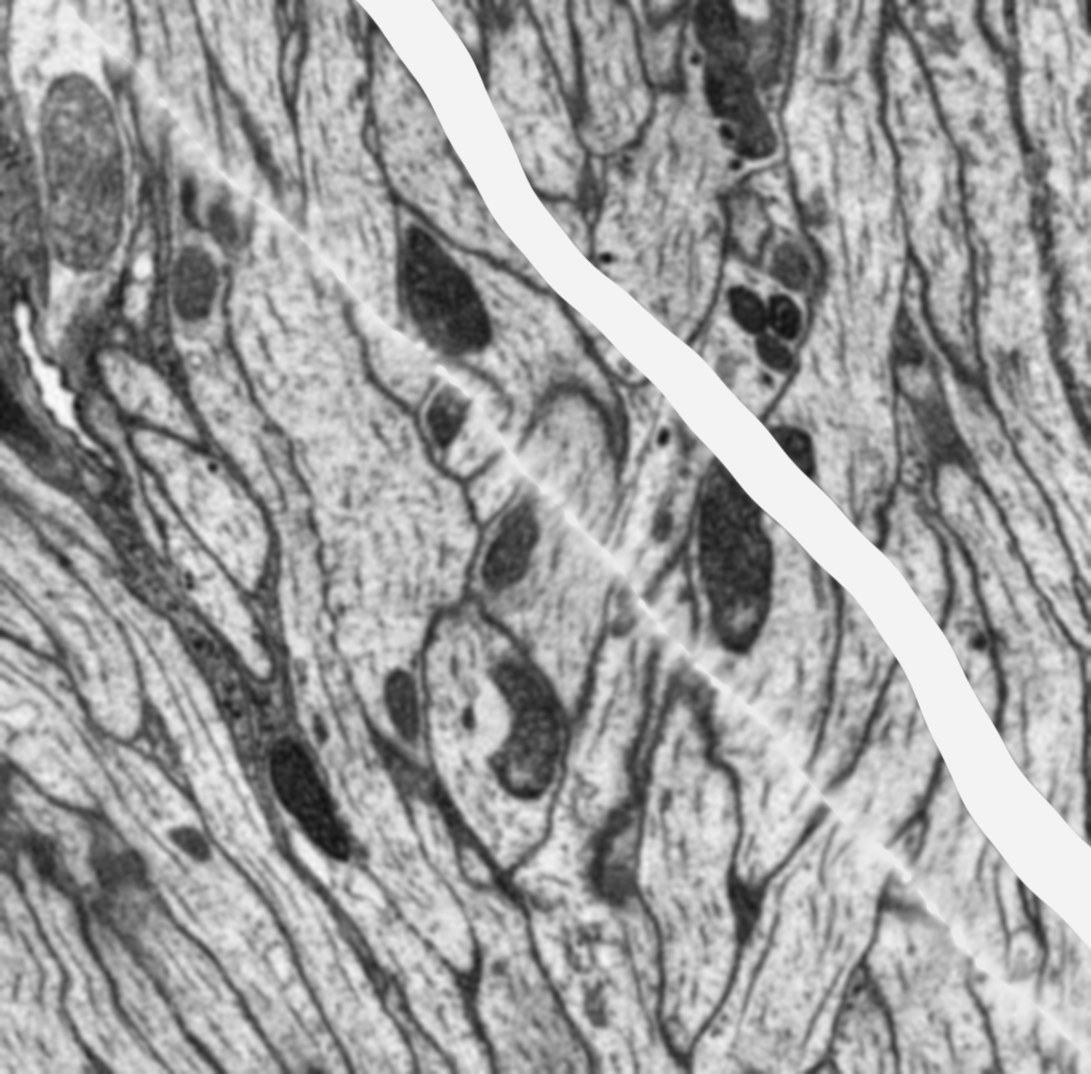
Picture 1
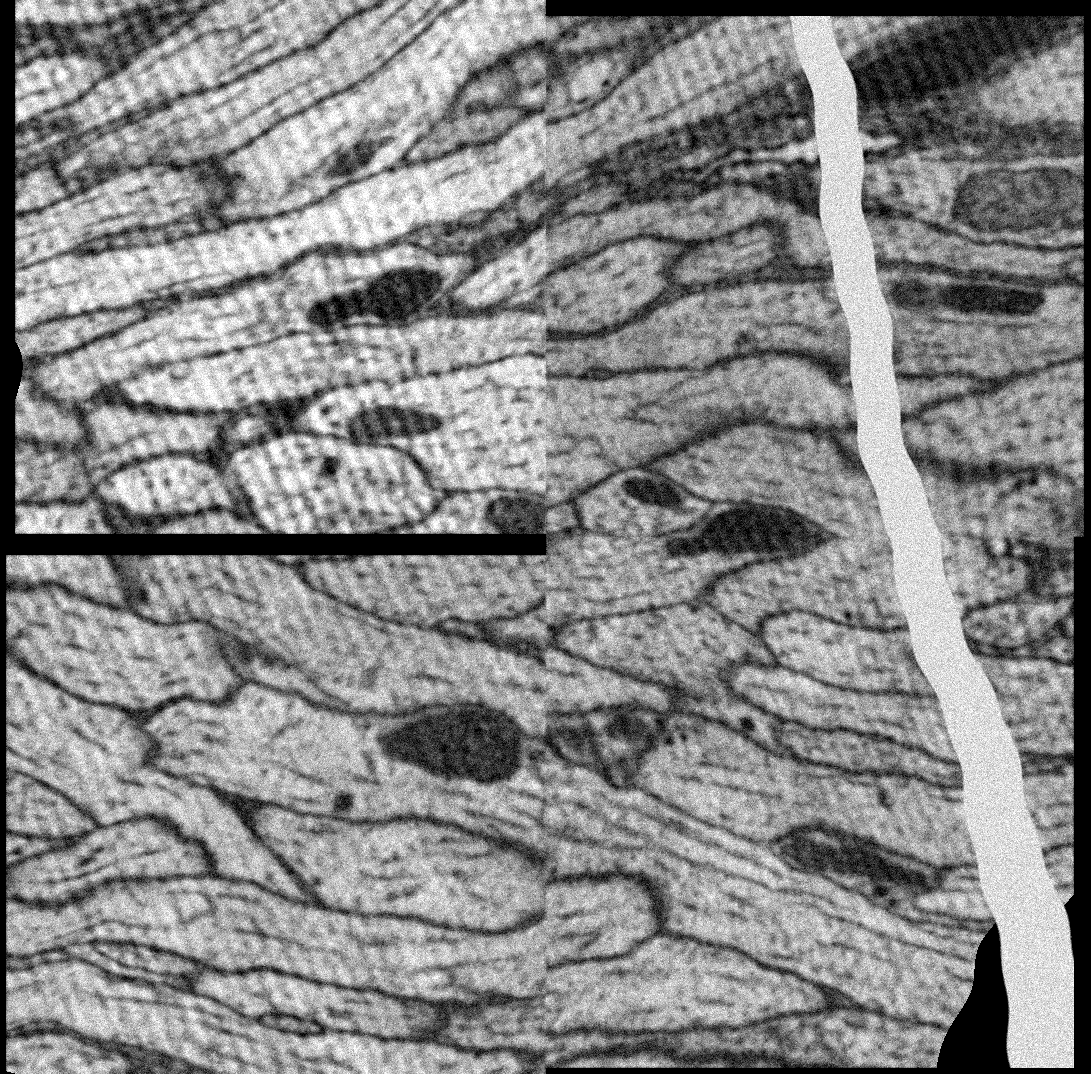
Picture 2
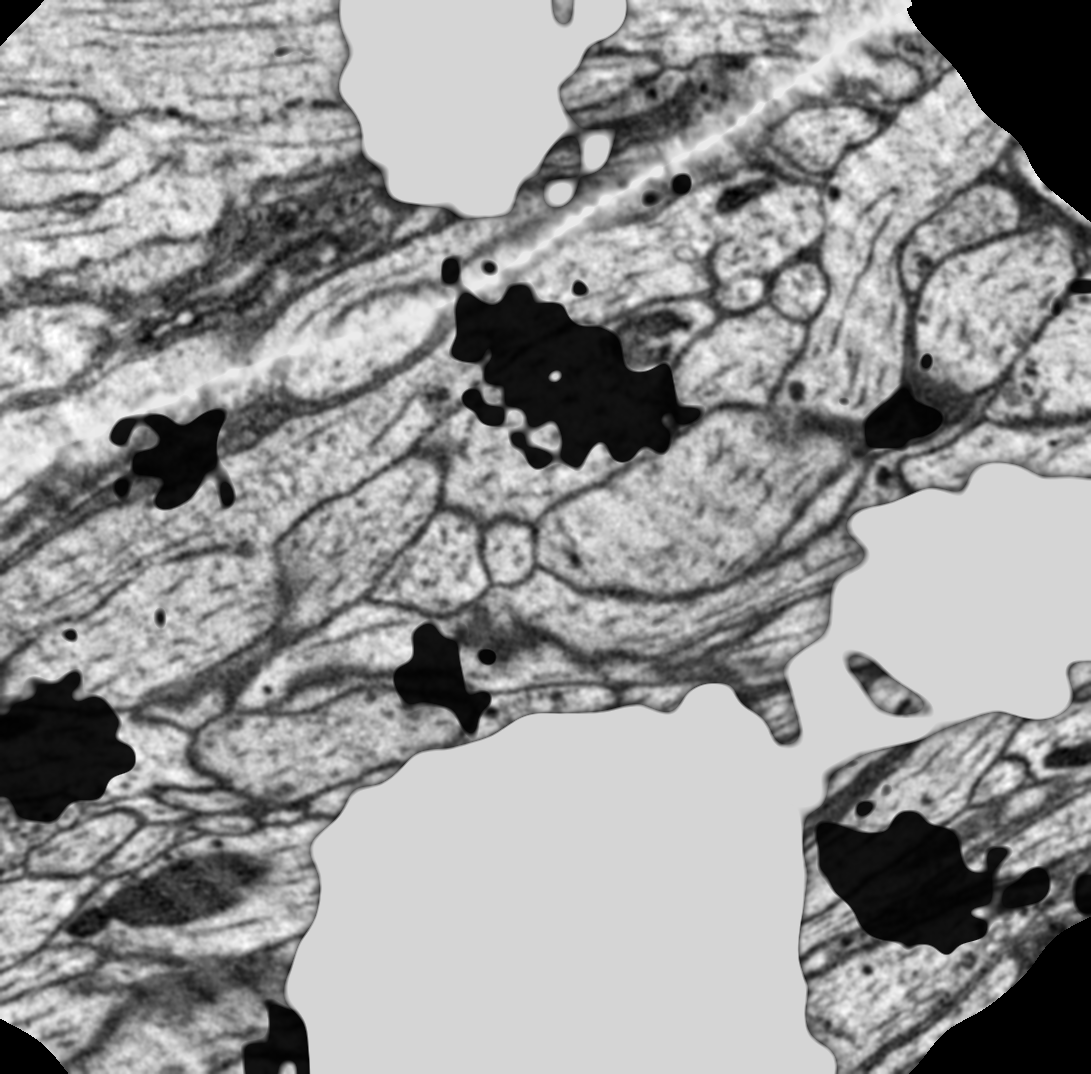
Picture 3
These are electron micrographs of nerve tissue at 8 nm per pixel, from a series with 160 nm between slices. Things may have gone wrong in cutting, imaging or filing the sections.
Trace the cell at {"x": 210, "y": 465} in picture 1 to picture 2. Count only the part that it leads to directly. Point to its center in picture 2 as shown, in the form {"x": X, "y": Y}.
{"x": 611, "y": 288}

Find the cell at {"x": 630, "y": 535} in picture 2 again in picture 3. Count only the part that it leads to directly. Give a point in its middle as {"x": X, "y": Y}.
{"x": 446, "y": 567}

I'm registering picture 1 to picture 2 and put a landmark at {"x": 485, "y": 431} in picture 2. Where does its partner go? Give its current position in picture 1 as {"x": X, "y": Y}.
{"x": 402, "y": 642}

